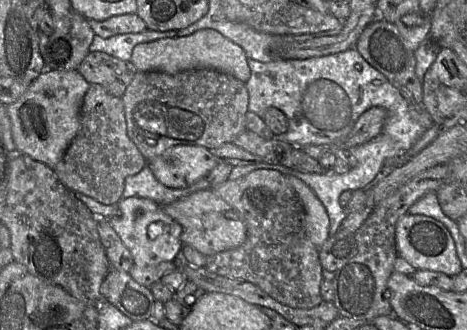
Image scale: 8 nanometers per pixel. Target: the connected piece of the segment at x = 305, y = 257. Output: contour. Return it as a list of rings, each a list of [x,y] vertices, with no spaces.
[[[256,169],[210,189],[242,215],[247,238],[237,248],[207,256],[205,268],[221,276],[248,281],[292,308],[320,305],[324,301],[320,293],[324,269],[317,248],[307,236],[302,201],[286,175],[274,169]]]

